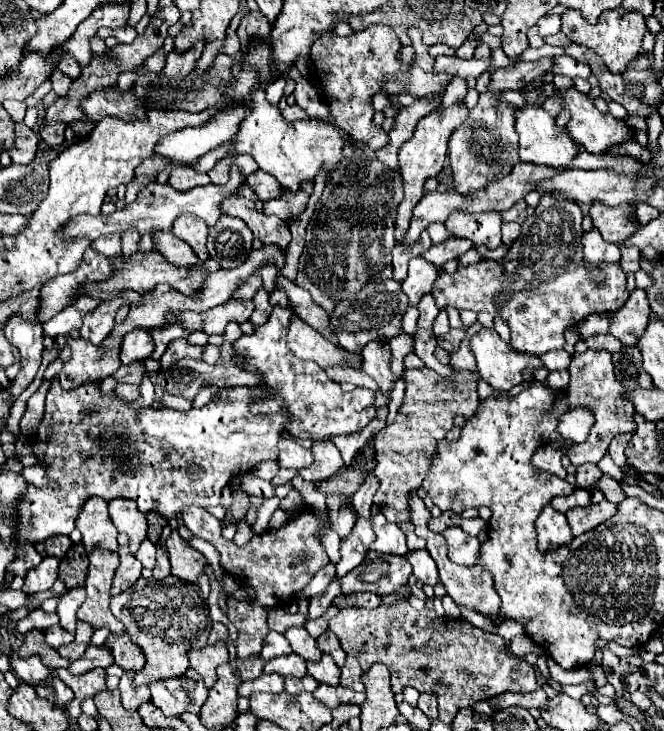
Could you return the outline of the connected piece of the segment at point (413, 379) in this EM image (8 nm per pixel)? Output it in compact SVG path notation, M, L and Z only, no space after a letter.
M422 367L404 373L406 397L392 425L386 425L376 433L376 475L380 487L374 495L374 503L390 523L408 521L408 487L420 487L436 453L436 445L446 437L454 425L456 415L470 419L478 407L478 375L472 371L458 371L444 379L436 371Z

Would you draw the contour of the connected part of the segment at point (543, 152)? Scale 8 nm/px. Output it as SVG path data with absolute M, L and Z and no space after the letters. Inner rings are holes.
M524 105L516 111L516 131L520 135L520 159L536 165L564 165L576 155L576 145L566 131L556 131L550 117L538 105Z

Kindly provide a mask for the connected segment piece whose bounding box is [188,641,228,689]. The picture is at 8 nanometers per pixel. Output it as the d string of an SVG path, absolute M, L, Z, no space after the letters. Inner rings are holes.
M224 641L216 645L206 645L202 649L192 649L190 653L190 667L202 675L206 689L216 683L216 667L228 663L228 647Z

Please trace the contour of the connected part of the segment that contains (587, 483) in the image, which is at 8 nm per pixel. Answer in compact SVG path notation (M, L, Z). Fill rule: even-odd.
M586 463L576 469L576 485L582 489L594 487L600 481L600 477L602 477L602 471L594 463Z

